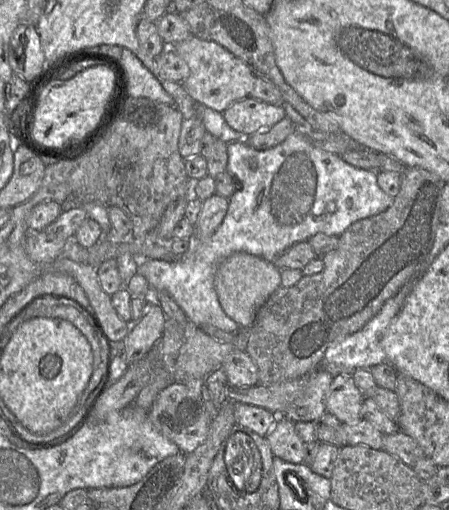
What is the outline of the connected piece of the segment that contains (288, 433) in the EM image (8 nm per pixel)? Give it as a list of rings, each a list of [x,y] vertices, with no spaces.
[[[279,417],[265,437],[274,457],[292,464],[304,461],[305,442],[297,434],[294,422]]]

